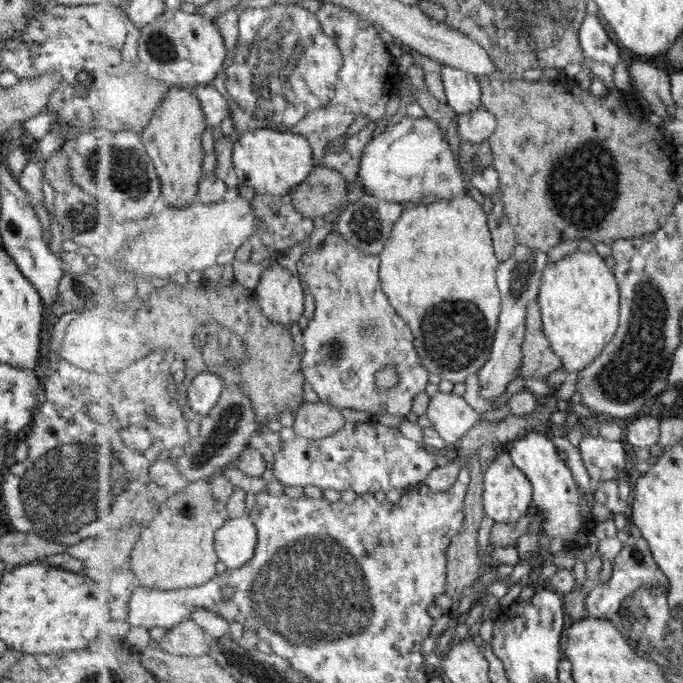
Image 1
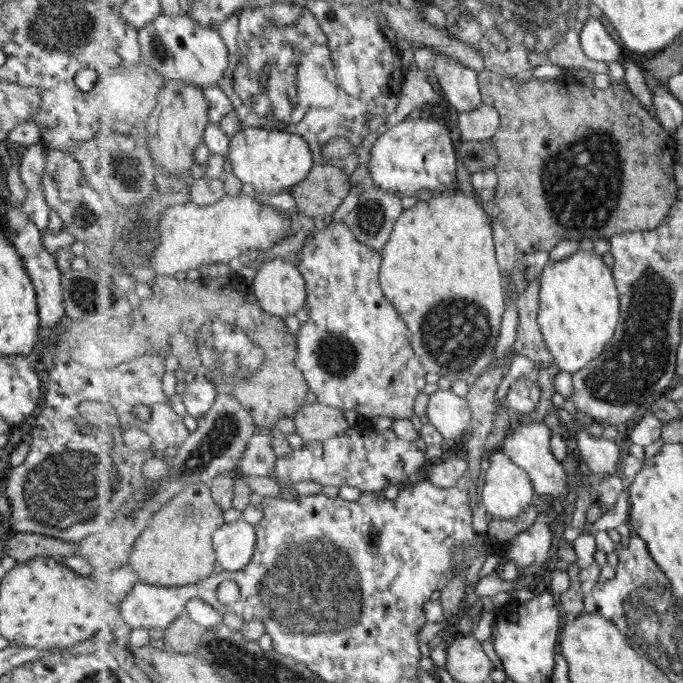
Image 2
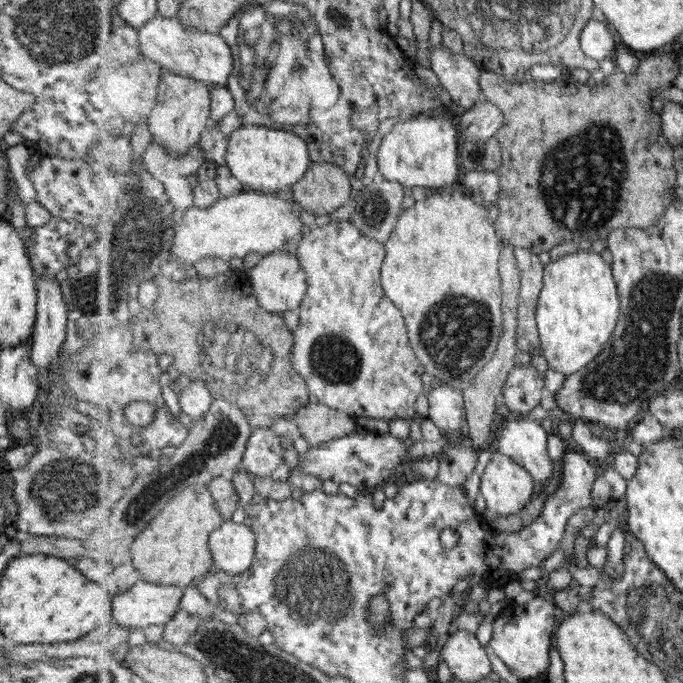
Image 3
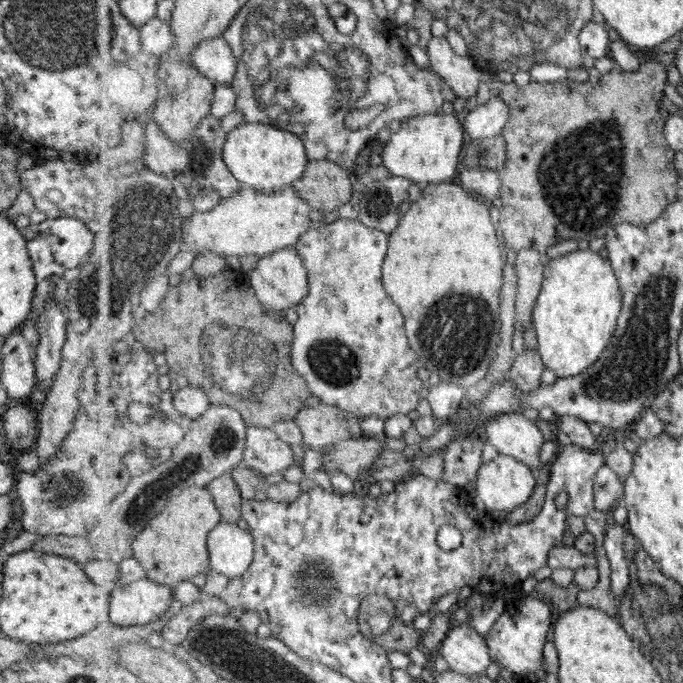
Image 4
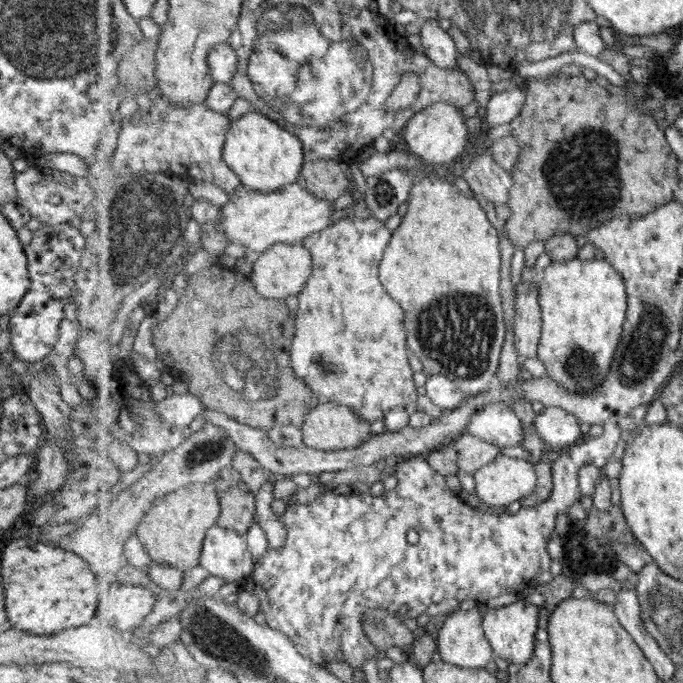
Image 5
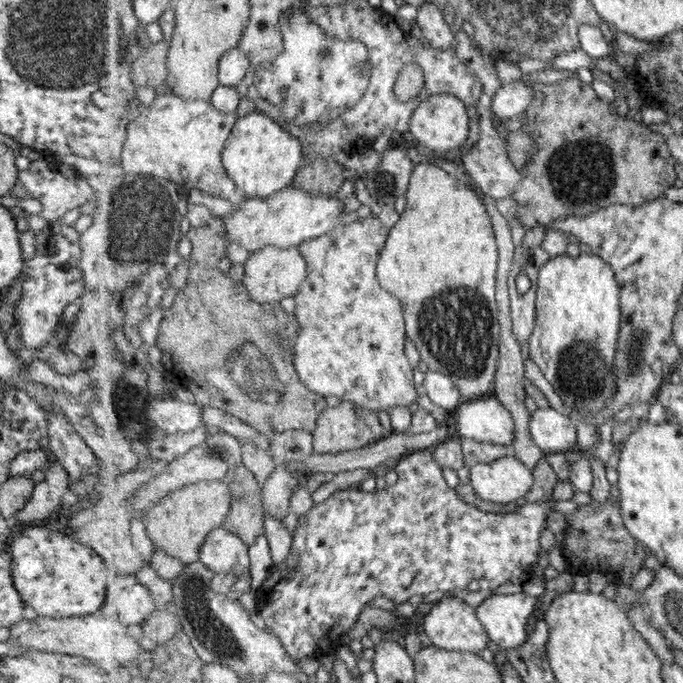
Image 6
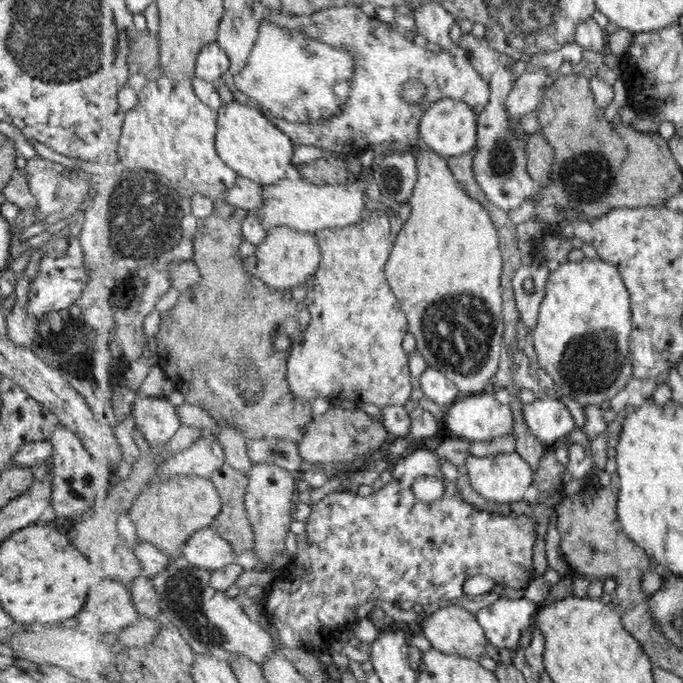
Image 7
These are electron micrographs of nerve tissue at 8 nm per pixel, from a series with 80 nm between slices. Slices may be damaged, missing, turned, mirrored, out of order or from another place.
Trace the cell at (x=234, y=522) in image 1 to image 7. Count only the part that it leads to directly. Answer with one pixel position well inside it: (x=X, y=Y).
(x=208, y=549)

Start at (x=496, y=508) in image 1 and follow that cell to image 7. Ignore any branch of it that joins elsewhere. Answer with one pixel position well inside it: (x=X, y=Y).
(x=504, y=477)

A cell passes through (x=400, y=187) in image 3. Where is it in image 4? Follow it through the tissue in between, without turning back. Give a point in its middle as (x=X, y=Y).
(x=380, y=201)

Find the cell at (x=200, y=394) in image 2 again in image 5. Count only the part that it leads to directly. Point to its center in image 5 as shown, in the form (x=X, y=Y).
(x=179, y=410)

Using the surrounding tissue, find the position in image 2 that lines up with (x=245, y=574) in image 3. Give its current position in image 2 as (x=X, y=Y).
(x=245, y=574)

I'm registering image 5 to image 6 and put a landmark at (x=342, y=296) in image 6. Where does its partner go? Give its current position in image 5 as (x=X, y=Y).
(x=344, y=293)

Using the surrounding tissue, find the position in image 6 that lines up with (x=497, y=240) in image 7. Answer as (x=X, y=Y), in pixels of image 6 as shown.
(x=491, y=232)

